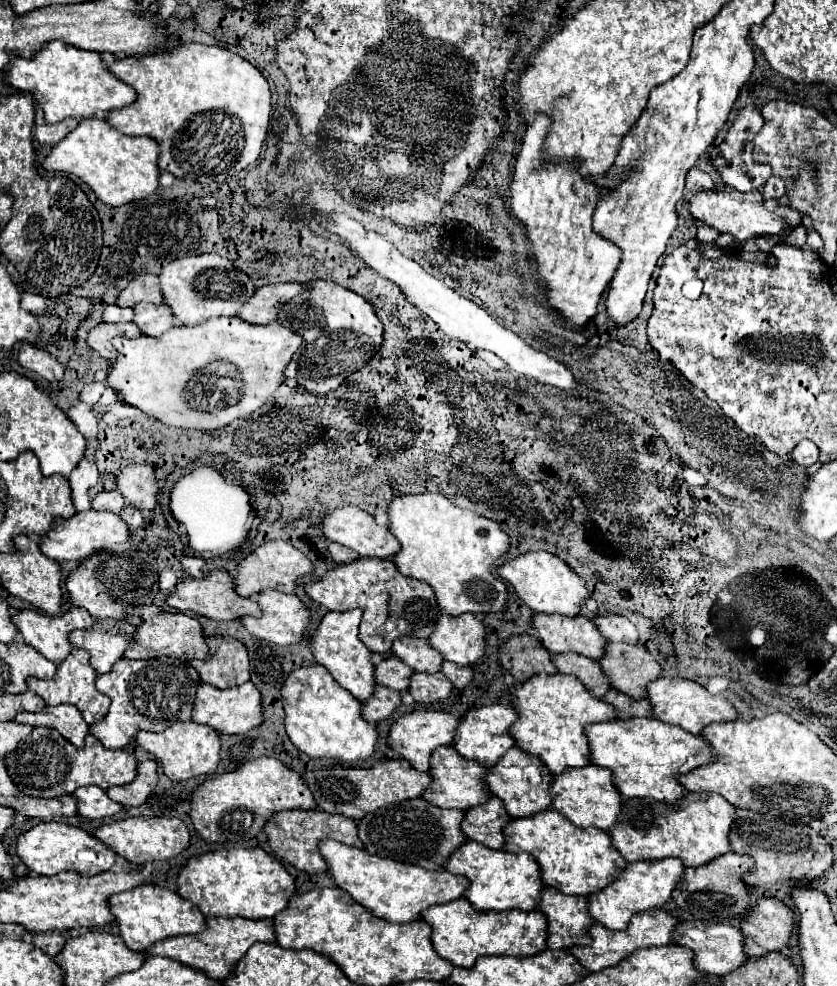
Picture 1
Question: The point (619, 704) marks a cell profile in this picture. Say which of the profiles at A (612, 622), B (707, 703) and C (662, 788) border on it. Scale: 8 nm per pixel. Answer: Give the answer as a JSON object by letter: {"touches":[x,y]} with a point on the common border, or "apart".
{"A":"apart","B":{"touches":[649,704]},"C":{"touches":[633,717]}}

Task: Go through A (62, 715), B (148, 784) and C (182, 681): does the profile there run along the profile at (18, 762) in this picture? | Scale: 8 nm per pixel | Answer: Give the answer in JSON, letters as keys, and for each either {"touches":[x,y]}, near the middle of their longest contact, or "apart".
{"A":{"touches":[63,736]},"B":{"touches":[128,782]},"C":{"touches":[103,745]}}

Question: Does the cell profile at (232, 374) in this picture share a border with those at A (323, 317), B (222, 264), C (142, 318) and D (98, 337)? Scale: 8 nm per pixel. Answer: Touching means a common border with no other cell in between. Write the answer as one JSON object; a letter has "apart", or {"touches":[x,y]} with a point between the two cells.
{"A":{"touches":[291,330]},"B":{"touches":[206,319]},"C":{"touches":[159,335]},"D":{"touches":[117,337]}}

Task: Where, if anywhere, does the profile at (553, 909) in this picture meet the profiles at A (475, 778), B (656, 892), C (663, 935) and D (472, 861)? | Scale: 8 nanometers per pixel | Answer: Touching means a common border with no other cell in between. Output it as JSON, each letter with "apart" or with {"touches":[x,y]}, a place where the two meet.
{"A":"apart","B":{"touches":[587,910]},"C":{"touches":[584,944]},"D":{"touches":[539,897]}}

